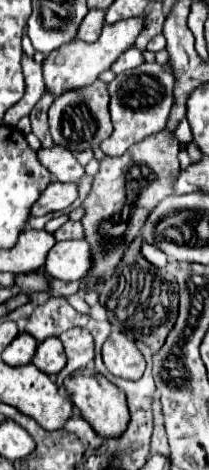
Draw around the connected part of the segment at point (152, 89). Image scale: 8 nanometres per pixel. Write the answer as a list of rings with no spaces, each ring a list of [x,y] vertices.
[[[141,64],[133,70],[117,74],[107,84],[111,102],[111,120],[113,120],[113,134],[111,138],[101,142],[101,150],[109,156],[121,156],[133,142],[139,142],[141,138],[159,132],[165,128],[171,106],[173,106],[173,74],[167,64]]]

